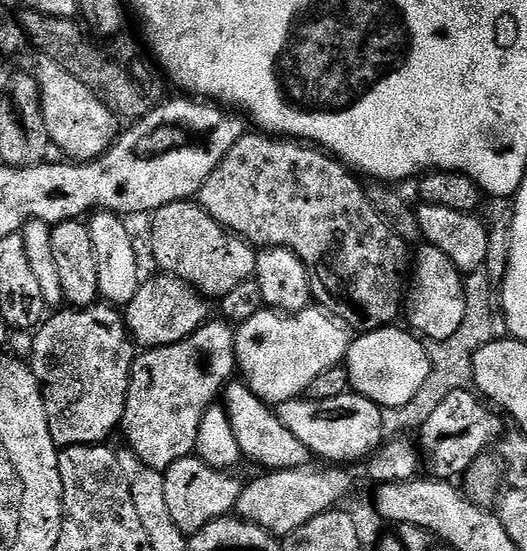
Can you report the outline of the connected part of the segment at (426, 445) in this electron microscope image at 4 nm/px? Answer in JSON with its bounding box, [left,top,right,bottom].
[418,386,502,481]

